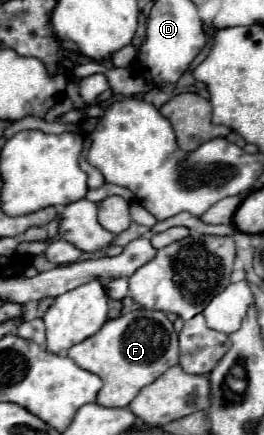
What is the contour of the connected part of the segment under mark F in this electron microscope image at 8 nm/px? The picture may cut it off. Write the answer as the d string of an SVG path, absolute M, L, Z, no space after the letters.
M137 309L117 319L109 319L93 337L73 345L67 353L81 369L101 377L103 387L97 395L97 403L103 407L127 407L137 393L153 383L167 367L177 365L177 333L173 323L163 311Z

